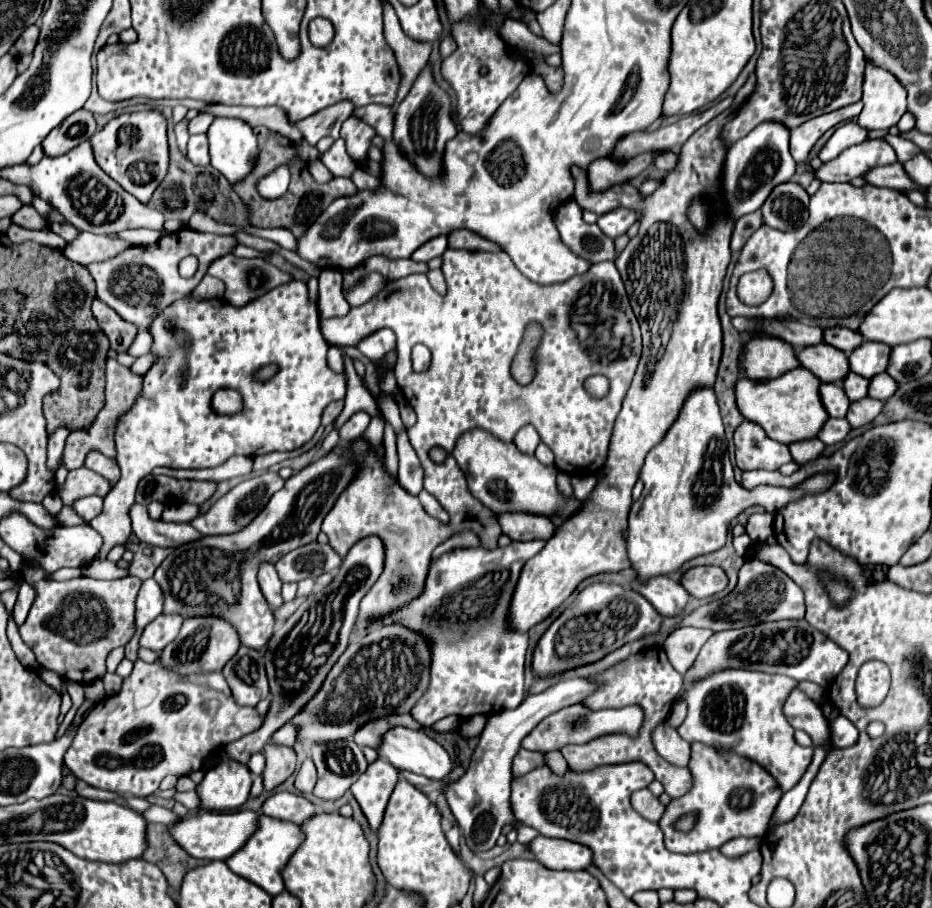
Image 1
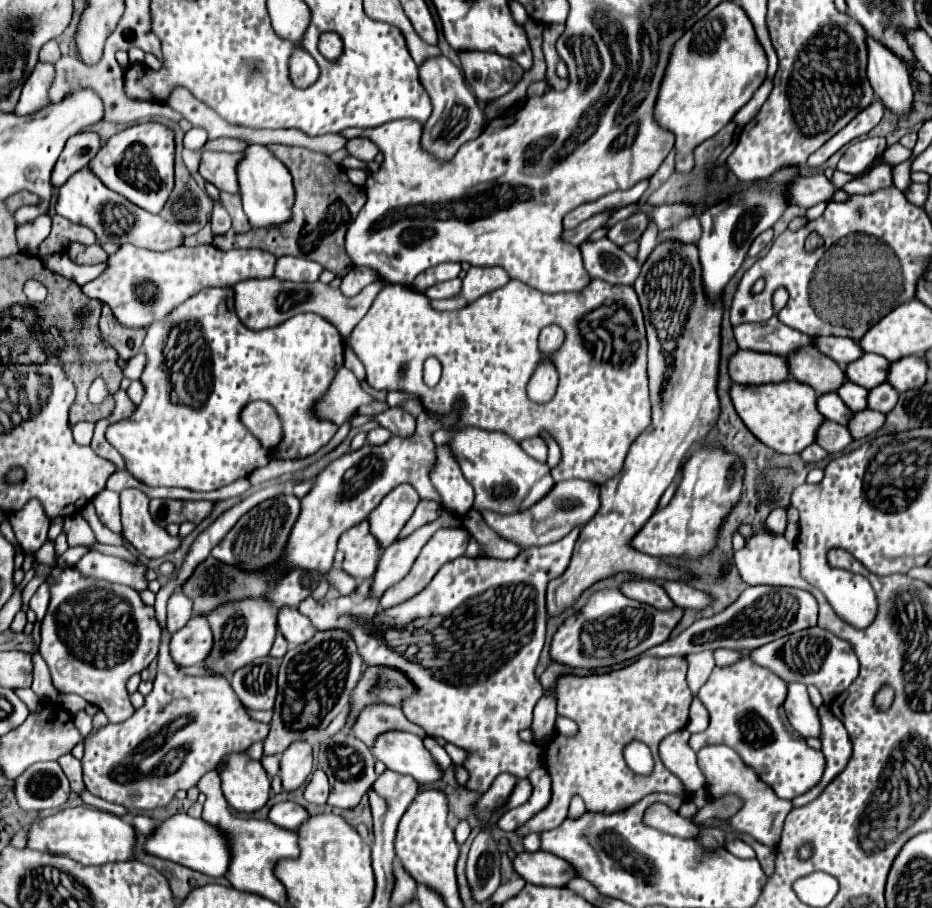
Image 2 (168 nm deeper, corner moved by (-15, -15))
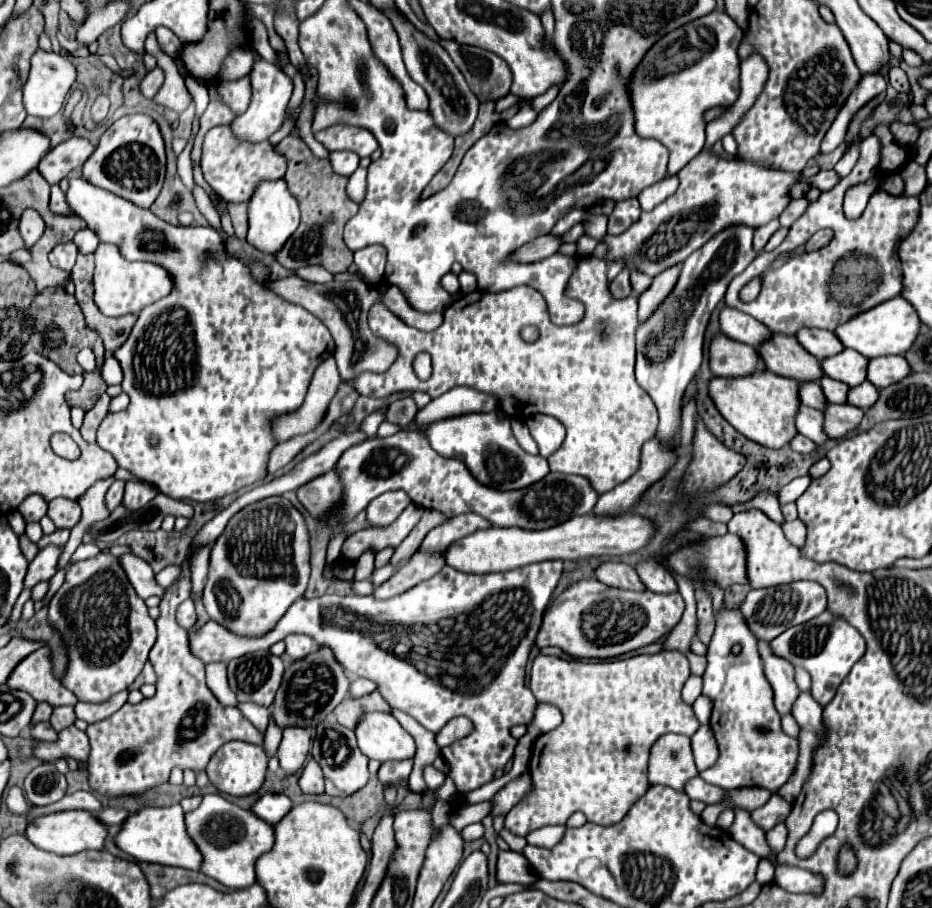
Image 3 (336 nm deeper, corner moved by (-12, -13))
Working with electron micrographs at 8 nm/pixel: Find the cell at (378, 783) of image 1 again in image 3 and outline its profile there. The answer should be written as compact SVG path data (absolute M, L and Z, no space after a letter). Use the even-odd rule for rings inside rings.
M387 761L381 765L377 779L381 781L383 787L399 785L401 779L409 779L411 767L413 767L413 761Z

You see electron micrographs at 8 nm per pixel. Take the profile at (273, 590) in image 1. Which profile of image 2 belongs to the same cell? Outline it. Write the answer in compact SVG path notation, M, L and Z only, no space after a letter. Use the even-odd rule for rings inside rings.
M284 607L284 611L280 611L278 629L284 635L284 639L288 641L290 649L298 647L300 643L310 641L312 635L316 633L312 623L304 615L300 615L296 609L290 609L290 607Z

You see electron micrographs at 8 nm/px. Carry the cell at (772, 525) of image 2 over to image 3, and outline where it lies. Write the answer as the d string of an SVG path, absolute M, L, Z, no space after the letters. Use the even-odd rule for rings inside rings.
M809 475L797 477L797 479L793 479L791 483L787 483L787 485L777 493L779 503L785 505L785 503L791 503L791 501L797 501L797 499L803 495L803 491L809 487L809 483L811 483L811 477L809 477Z

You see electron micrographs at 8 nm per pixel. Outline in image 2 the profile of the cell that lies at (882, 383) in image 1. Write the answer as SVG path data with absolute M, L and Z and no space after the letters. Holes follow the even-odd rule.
M880 383L878 387L870 389L868 393L868 407L880 413L886 413L888 409L892 409L896 405L898 393L892 391L892 387L888 387L888 383Z

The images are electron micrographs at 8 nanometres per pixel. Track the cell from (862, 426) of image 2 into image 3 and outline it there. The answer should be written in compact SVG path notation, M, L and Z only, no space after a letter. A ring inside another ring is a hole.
M827 405L825 409L825 433L833 439L841 439L847 433L855 431L865 417L863 409L855 405Z

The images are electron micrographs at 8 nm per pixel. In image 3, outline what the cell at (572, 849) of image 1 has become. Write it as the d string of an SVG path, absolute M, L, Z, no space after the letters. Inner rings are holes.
M515 851L499 853L497 879L499 879L499 883L519 883L519 885L527 885L527 887L539 881L537 873L533 873L531 865L525 861L525 855L515 853Z

